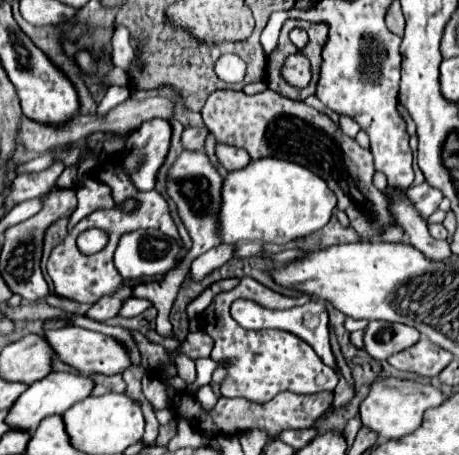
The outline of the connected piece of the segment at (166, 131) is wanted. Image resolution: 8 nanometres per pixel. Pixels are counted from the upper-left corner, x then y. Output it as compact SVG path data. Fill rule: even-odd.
M163 118L147 120L127 142L127 170L135 176L139 190L153 190L157 172L171 148L171 124Z

